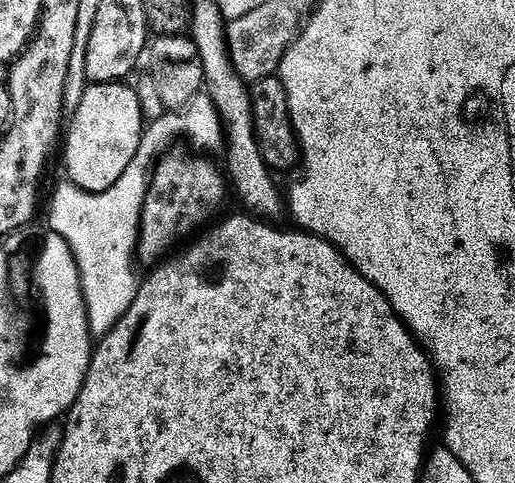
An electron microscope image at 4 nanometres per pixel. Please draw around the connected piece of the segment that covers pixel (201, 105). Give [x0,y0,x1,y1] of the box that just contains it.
[49,95,225,339]

